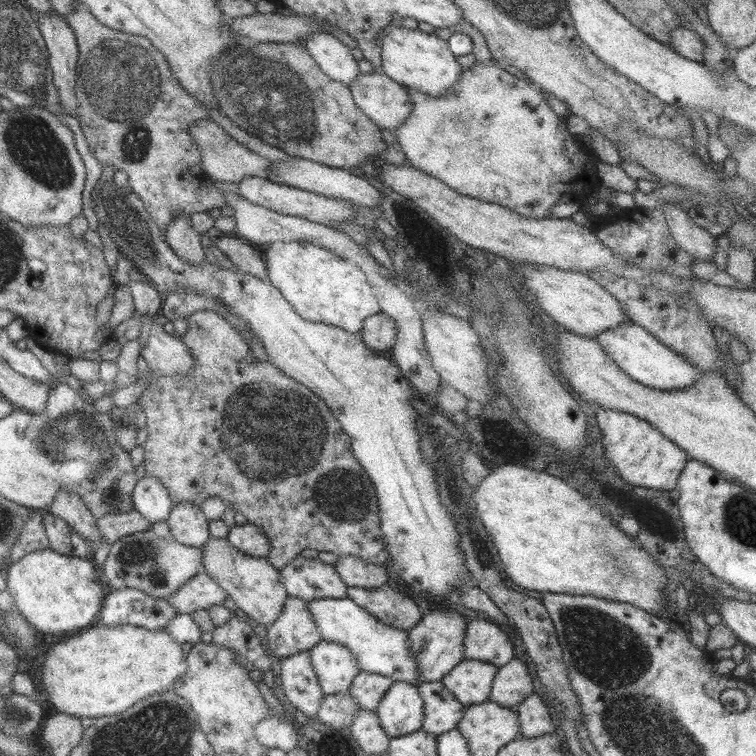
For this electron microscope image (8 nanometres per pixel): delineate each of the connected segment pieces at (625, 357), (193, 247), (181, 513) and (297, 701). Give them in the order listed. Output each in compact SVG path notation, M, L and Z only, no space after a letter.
M628 320L617 328L606 330L594 339L600 347L608 354L608 357L616 362L630 378L642 385L656 388L656 390L682 390L686 386L692 386L702 375L694 363L690 363L688 358L681 356L678 352L671 350L662 342L659 342L650 331L636 325Z
M188 213L174 215L172 223L165 232L166 243L174 249L184 261L192 265L202 265L206 261L206 253L200 243L201 234L194 230Z
M192 502L173 504L167 523L171 536L180 544L203 548L210 538L209 520L201 506L196 506Z
M310 650L281 659L280 682L284 694L297 710L306 716L316 716L325 694L314 670Z

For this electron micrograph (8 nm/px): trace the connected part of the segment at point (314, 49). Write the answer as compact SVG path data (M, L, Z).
M318 32L306 38L304 44L316 64L331 80L350 87L361 73L351 49L331 33Z

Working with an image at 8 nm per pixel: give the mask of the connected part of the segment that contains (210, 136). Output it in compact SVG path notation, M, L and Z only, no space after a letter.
M200 119L190 125L190 134L192 140L200 146L200 154L202 154L202 170L206 174L210 174L216 180L222 182L239 183L243 178L248 176L264 177L270 179L268 167L270 161L263 156L250 151L246 145L232 138L224 127L212 121L212 119Z

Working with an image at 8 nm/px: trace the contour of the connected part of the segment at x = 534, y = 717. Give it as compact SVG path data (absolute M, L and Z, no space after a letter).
M535 691L516 706L516 711L519 714L520 733L524 738L536 738L555 732L549 708Z

